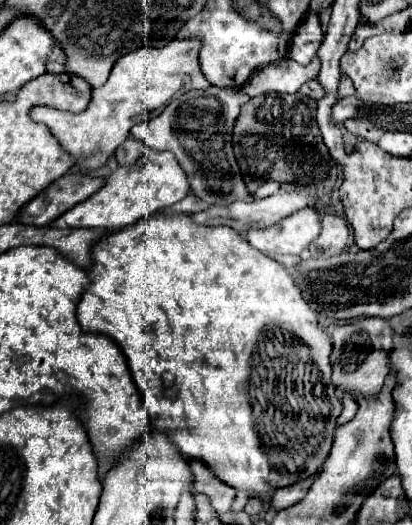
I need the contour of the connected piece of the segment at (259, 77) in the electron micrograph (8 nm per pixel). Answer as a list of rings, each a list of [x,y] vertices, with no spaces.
[[[288,58],[271,63],[251,75],[251,79],[243,85],[243,91],[249,97],[257,97],[261,93],[297,93],[299,87],[311,79],[315,79],[321,71],[319,58],[303,67]]]

